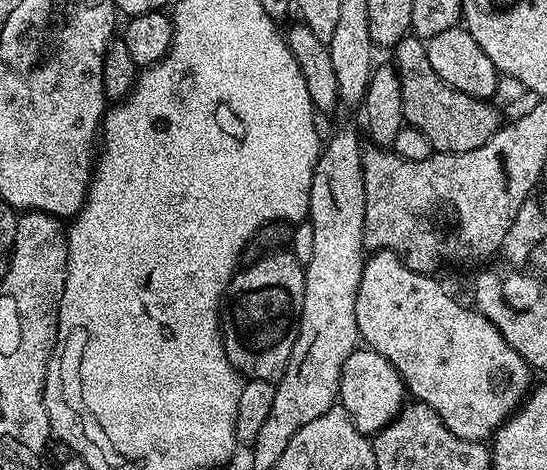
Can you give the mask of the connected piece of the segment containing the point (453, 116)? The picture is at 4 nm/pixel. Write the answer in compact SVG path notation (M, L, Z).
M418 37L403 39L393 48L393 66L401 81L401 105L406 126L415 127L425 137L435 153L469 153L493 137L501 126L499 111L494 102L485 99L474 99L469 93L454 91L429 65L424 40Z

